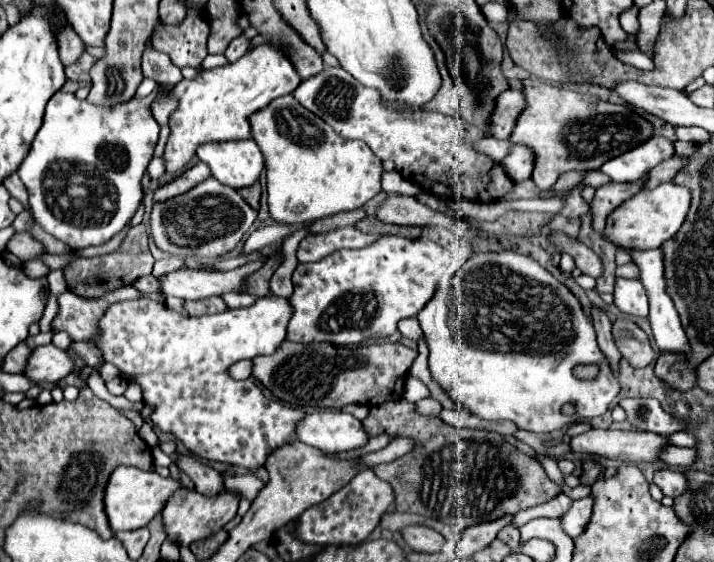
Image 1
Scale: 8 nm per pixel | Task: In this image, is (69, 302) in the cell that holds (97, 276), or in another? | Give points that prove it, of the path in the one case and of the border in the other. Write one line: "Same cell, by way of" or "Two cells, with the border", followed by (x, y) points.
Two cells, with the border (69, 290), (71, 293), (75, 293), (75, 295), (82, 298), (98, 299), (100, 296), (106, 295), (119, 287), (133, 284)

